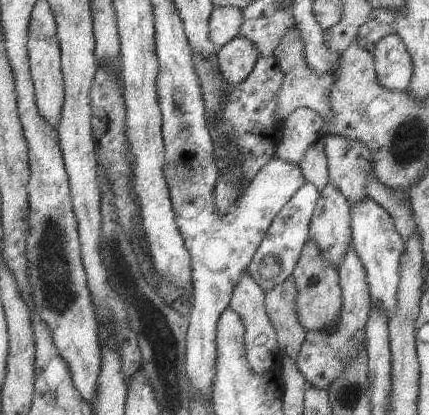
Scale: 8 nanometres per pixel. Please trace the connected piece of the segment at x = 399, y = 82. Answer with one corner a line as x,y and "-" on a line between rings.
389,34
375,44
372,52
378,80
391,91
406,91
413,74
409,51
397,34

